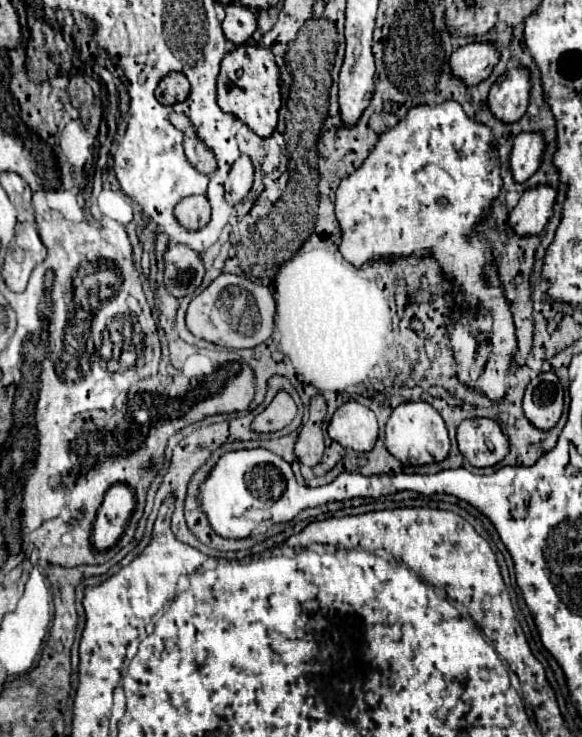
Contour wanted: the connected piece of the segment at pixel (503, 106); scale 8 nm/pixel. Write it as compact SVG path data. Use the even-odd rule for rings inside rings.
M511 68L505 76L497 78L489 92L489 108L503 122L517 122L527 106L531 94L531 76L527 68Z

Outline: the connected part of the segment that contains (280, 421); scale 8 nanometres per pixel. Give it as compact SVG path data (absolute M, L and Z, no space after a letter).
M279 392L273 402L253 420L251 430L253 432L275 432L281 430L283 426L287 426L293 418L295 418L297 406L291 400L291 396L287 392Z

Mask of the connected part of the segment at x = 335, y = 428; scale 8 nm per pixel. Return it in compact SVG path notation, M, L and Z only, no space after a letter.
M349 400L331 416L327 434L343 448L369 452L373 448L373 440L377 440L377 418L367 406Z

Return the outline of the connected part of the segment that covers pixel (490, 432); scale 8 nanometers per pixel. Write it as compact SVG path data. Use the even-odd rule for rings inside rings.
M489 418L463 420L457 428L457 442L465 460L475 468L495 466L509 452L501 426Z

